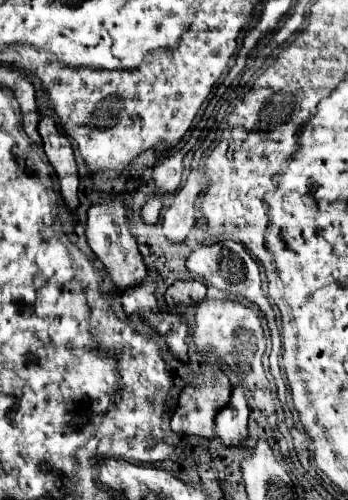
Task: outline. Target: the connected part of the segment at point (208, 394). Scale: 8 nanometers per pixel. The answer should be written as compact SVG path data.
M215 370L215 378L207 386L187 386L177 402L177 410L171 416L171 430L177 434L199 436L213 440L213 422L217 410L229 404L231 386L223 370Z

